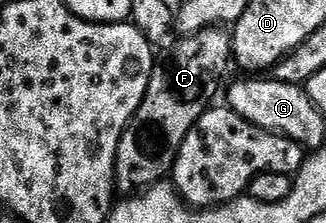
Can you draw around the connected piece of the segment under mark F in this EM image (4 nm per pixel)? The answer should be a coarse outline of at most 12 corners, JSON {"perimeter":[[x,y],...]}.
{"perimeter":[[224,27],[181,36],[119,138],[115,188],[172,173],[233,55]]}

